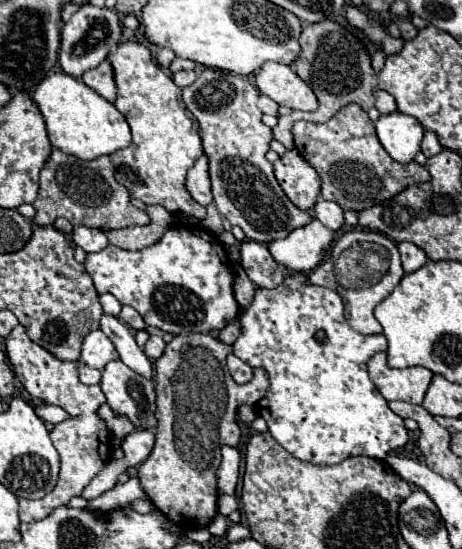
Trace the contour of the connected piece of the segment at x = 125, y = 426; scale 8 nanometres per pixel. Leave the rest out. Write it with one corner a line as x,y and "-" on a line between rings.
102,404
102,406
98,408
98,416
106,422
108,436
110,436
116,444
120,444
126,434
130,434
130,432
136,430
136,426
134,426
134,422
130,422
130,418
122,418
122,416
114,414
114,410
110,410
110,406
106,406
106,404

